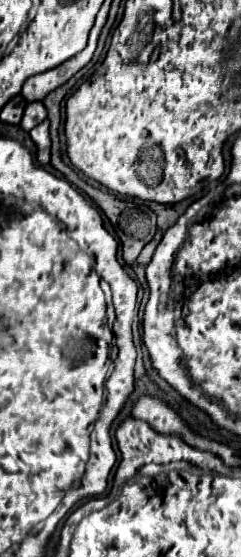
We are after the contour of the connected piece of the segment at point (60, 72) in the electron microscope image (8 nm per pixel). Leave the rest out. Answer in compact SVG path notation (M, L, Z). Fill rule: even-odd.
M94 27L86 49L82 53L78 53L76 57L72 57L72 61L66 61L64 65L58 65L54 69L38 73L36 77L28 77L22 87L22 97L26 97L26 101L42 101L50 91L60 87L62 83L66 83L76 71L80 71L92 59L98 35L100 35L100 29Z

